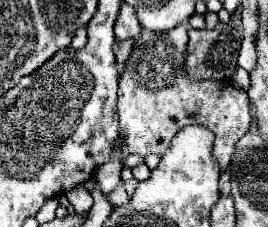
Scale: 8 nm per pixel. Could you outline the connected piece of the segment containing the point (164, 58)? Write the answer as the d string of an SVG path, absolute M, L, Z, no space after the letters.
M179 25L171 33L163 33L163 37L155 37L155 33L147 33L143 29L141 37L135 39L133 53L125 63L125 71L119 79L119 137L123 139L119 147L119 157L127 155L163 155L169 147L169 141L175 137L179 129L185 125L203 125L215 133L215 149L213 155L217 157L221 169L227 169L231 157L235 153L237 141L247 133L251 125L247 93L239 93L229 81L191 81L187 73L183 73L183 53L187 45L187 27Z

